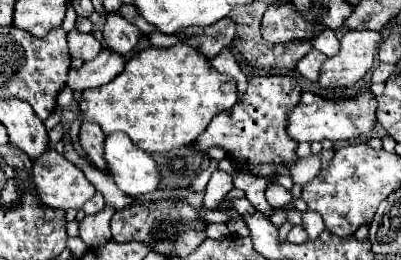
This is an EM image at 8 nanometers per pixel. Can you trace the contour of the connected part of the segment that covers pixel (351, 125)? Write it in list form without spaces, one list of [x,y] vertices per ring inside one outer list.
[[[366,89],[360,97],[356,99],[344,99],[344,101],[332,101],[332,99],[322,99],[314,93],[302,93],[300,103],[292,113],[288,113],[288,135],[302,143],[312,143],[312,141],[354,141],[360,135],[368,135],[376,123],[376,99],[370,89]]]

